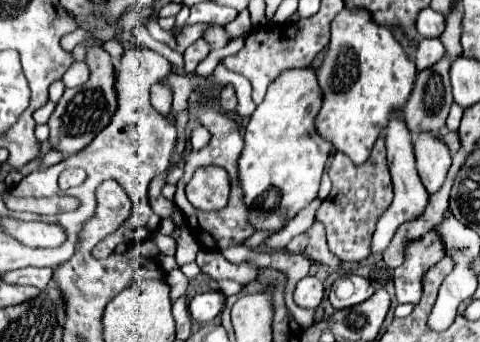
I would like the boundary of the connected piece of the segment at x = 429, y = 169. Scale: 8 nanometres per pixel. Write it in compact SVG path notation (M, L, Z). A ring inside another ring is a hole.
M422 131L418 133L418 139L414 143L414 153L418 175L424 187L428 189L428 193L436 193L444 185L446 173L452 163L448 145L438 137L438 133Z

